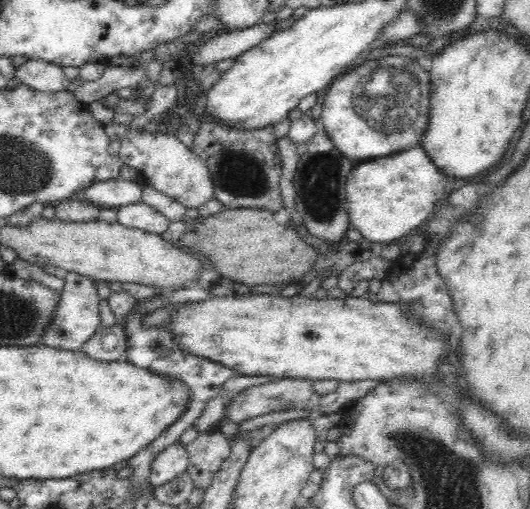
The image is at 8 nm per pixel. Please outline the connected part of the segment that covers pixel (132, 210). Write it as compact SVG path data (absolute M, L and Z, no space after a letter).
M142 201L116 209L117 221L124 226L159 235L164 235L169 230L170 220L160 211Z

